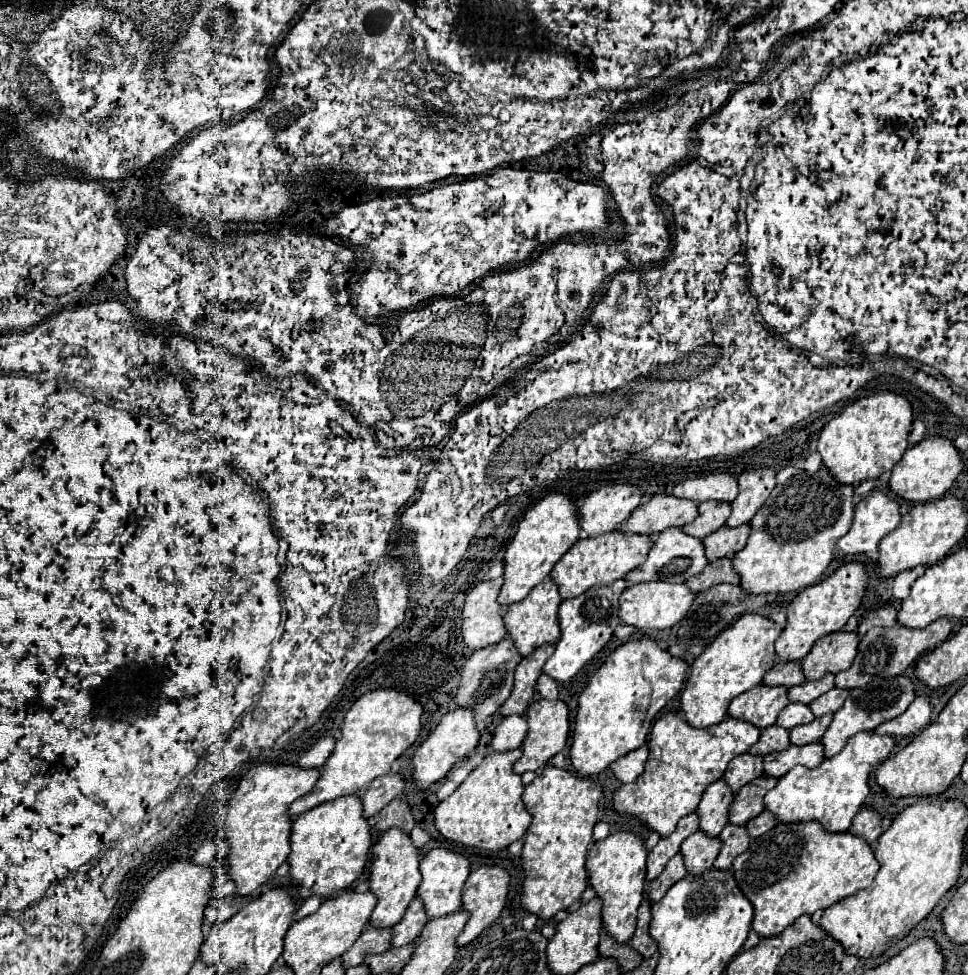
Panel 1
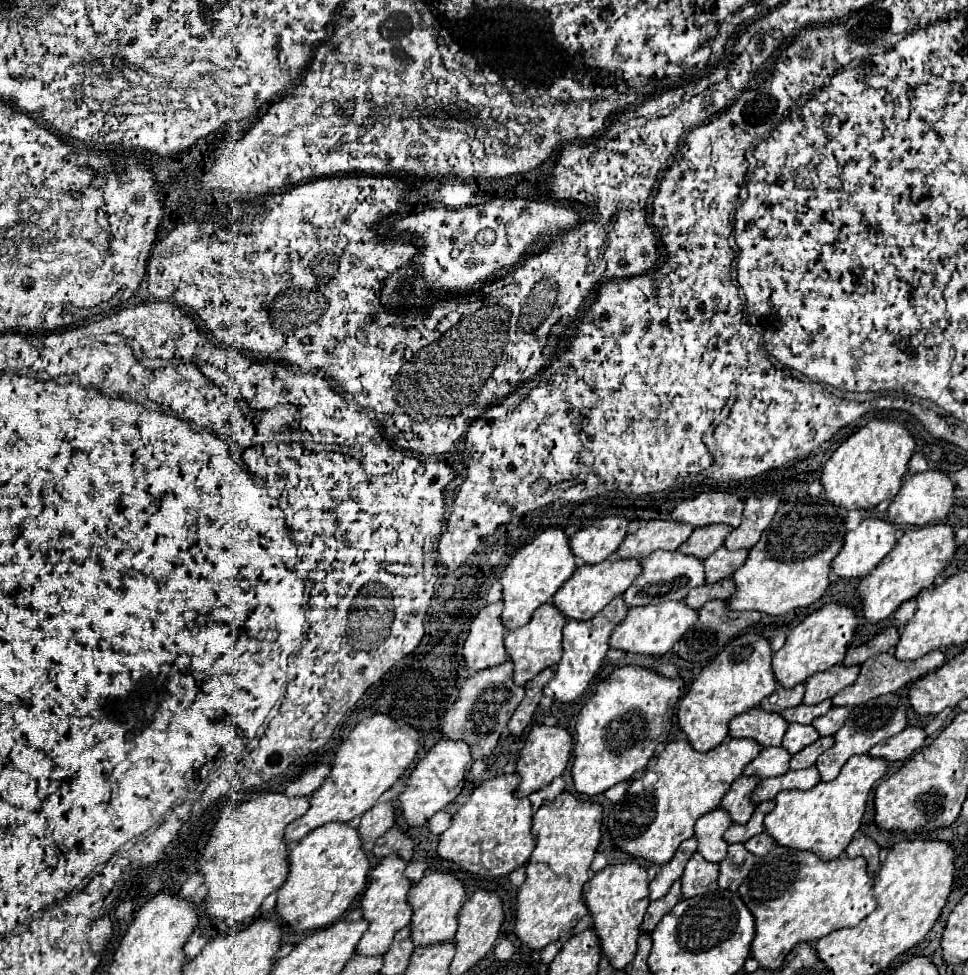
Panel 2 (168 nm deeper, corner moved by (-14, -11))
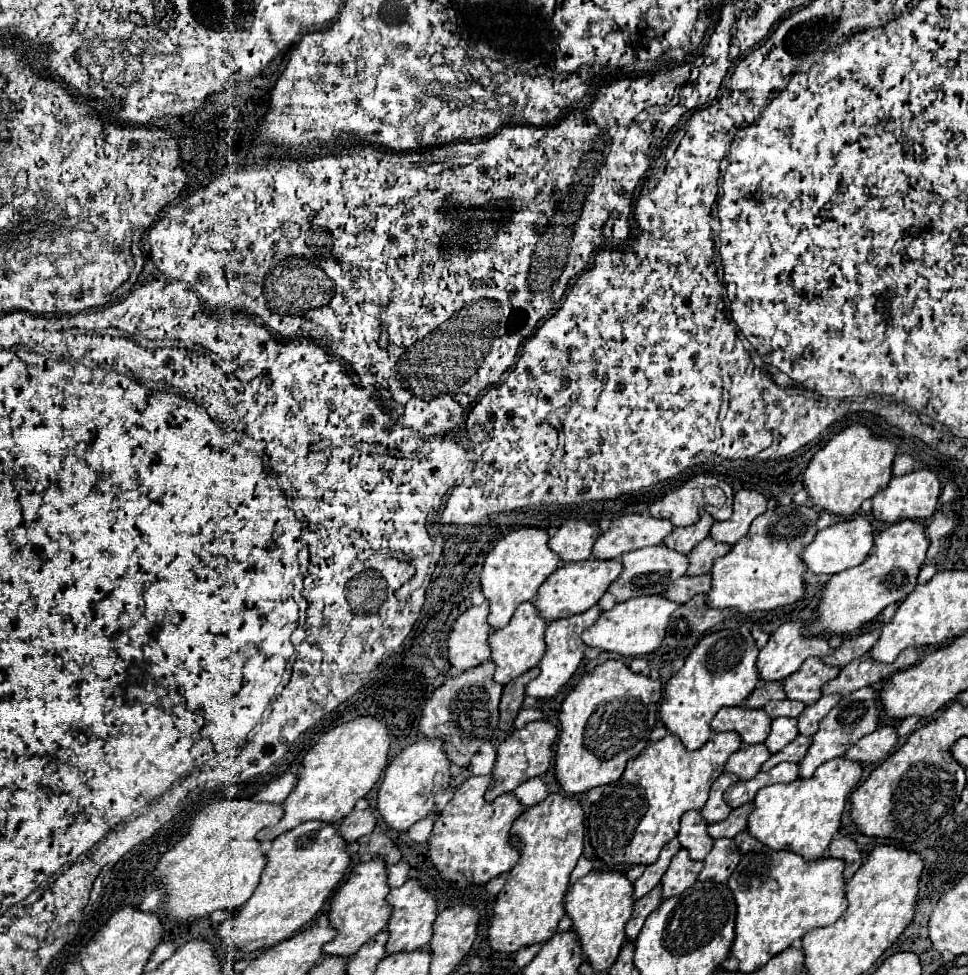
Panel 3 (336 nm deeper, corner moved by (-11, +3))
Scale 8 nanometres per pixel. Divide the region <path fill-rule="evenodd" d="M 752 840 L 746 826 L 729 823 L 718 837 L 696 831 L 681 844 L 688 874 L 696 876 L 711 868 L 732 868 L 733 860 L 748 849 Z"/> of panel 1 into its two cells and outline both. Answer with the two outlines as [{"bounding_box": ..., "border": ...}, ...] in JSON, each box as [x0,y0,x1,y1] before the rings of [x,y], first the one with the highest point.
[{"bounding_box":[714,823,752,870],"border":[[[732,823],[724,827],[719,838],[722,839],[723,845],[714,863],[714,868],[720,870],[732,868],[733,860],[748,849],[752,840],[746,826],[737,826]]]},{"bounding_box":[680,831,723,876],"border":[[[696,831],[681,844],[680,852],[685,859],[688,874],[696,876],[714,868],[723,845],[722,839],[710,837],[707,833]]]}]

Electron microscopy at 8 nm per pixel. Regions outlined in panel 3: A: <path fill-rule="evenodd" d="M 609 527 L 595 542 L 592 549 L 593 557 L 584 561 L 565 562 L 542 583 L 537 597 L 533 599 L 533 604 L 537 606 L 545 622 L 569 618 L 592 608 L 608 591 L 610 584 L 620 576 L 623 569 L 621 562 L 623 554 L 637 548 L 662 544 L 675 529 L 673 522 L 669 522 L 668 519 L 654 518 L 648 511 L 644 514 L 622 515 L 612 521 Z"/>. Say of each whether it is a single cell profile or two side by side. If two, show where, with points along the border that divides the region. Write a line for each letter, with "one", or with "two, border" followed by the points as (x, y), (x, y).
A: two, border (593, 557), (607, 559), (620, 559)

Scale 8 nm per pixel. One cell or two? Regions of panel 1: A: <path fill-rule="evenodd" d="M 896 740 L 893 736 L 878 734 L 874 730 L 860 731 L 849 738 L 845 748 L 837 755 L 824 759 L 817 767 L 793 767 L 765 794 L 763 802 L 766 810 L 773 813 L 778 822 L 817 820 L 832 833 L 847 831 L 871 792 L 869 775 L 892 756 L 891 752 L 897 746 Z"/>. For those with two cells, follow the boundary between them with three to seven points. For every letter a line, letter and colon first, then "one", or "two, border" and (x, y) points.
A: one

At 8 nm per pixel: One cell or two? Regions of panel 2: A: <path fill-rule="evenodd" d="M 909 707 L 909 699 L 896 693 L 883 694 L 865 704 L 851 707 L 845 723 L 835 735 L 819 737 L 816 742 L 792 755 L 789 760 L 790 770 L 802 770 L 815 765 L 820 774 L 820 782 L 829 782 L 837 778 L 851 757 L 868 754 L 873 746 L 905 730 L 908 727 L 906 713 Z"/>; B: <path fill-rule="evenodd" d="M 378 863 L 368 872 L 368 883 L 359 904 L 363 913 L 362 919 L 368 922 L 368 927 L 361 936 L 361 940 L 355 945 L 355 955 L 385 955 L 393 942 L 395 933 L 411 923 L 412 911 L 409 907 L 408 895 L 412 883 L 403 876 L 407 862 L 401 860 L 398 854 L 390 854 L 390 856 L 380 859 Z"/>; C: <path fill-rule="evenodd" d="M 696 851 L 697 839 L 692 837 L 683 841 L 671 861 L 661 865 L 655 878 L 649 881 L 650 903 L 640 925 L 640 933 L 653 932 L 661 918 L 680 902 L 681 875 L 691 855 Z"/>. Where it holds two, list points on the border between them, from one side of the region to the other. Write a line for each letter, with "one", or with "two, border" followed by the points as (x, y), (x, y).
A: two, border (832, 736), (832, 744), (814, 761), (814, 764)
B: one
C: two, border (679, 880), (660, 897), (650, 901)

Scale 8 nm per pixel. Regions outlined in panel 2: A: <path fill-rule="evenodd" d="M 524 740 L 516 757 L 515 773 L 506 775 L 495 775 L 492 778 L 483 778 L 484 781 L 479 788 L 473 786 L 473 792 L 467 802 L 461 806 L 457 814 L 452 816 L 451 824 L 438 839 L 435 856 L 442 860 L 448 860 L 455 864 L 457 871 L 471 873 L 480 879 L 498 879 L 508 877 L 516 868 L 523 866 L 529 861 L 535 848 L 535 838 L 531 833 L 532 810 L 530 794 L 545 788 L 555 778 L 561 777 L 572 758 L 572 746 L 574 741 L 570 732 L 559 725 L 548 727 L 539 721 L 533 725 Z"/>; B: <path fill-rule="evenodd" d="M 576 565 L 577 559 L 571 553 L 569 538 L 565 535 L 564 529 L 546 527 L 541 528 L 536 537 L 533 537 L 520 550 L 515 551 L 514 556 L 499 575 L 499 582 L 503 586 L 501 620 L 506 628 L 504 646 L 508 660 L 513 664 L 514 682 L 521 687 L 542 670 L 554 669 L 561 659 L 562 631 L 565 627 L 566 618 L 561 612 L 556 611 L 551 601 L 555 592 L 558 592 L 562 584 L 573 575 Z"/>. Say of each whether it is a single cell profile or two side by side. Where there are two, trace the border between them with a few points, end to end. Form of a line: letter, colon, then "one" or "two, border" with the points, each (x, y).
A: two, border (515, 773), (519, 780), (513, 793), (518, 797), (527, 797)
B: two, border (550, 602), (543, 603), (530, 616), (530, 620), (523, 625), (506, 631)

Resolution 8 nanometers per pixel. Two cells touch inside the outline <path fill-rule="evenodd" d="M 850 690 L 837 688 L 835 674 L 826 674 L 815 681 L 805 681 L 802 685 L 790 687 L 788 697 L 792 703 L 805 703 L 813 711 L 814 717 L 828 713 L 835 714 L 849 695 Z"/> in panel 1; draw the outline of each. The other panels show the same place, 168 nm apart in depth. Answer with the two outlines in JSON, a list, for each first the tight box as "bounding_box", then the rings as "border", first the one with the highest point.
[{"bounding_box":[788,674,835,705],"border":[[[826,674],[815,681],[805,681],[802,685],[790,687],[788,697],[792,703],[809,705],[835,686],[835,674]]]},{"bounding_box":[809,687,850,718],"border":[[[833,687],[833,689],[809,704],[811,711],[813,711],[813,716],[817,718],[828,713],[835,714],[845,703],[849,693],[850,690]]]}]

